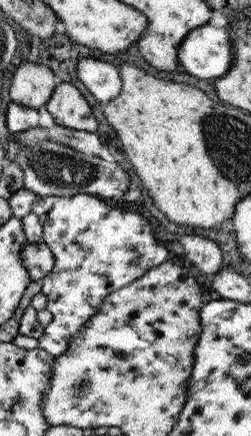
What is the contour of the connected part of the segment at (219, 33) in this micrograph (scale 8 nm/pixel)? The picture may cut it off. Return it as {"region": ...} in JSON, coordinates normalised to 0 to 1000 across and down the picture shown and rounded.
{"region":[[[829,53],[757,69],[705,108],[713,158],[845,188],[916,158],[916,92],[900,67]]]}

